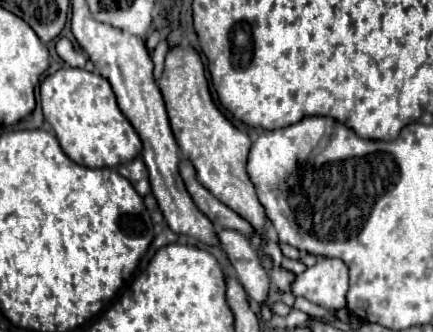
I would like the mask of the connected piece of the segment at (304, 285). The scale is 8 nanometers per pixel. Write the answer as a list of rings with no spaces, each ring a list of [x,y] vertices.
[[[318,259],[314,267],[308,267],[296,277],[292,293],[306,297],[308,301],[328,309],[338,311],[346,307],[348,291],[348,267],[342,259]]]

